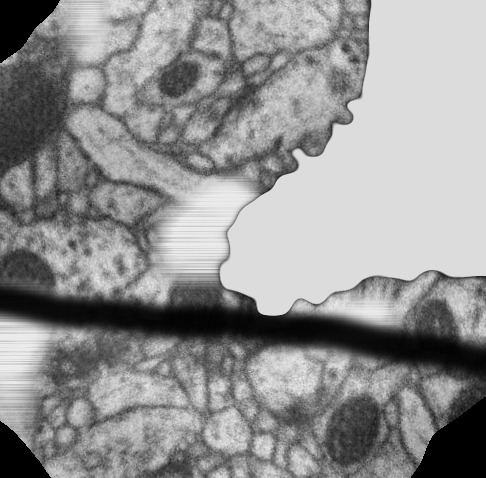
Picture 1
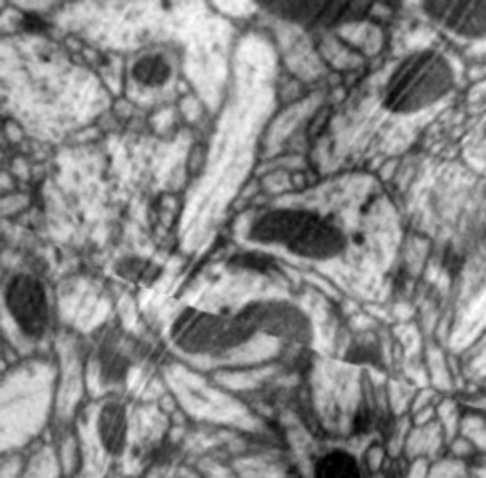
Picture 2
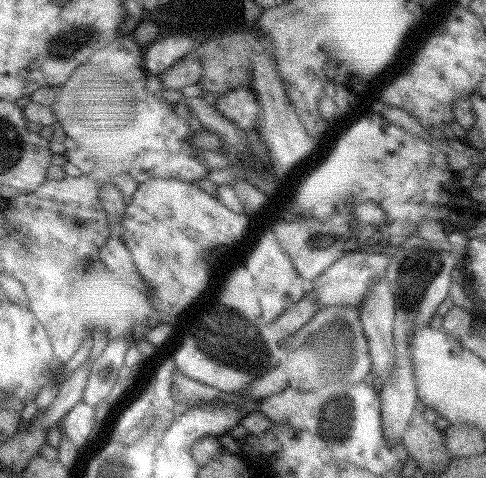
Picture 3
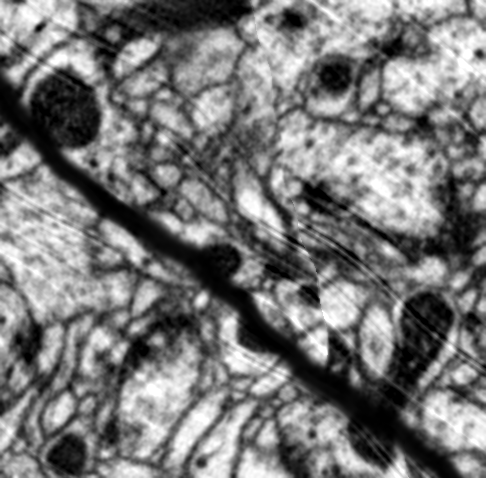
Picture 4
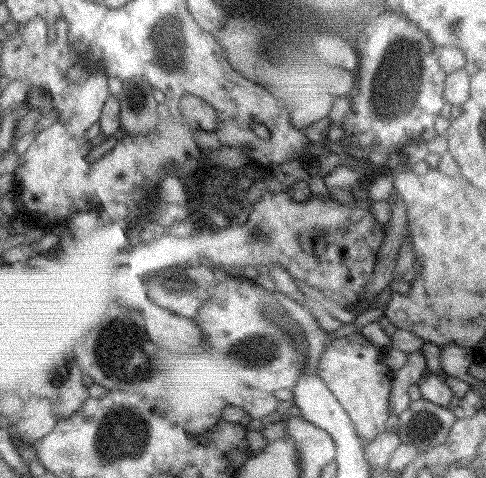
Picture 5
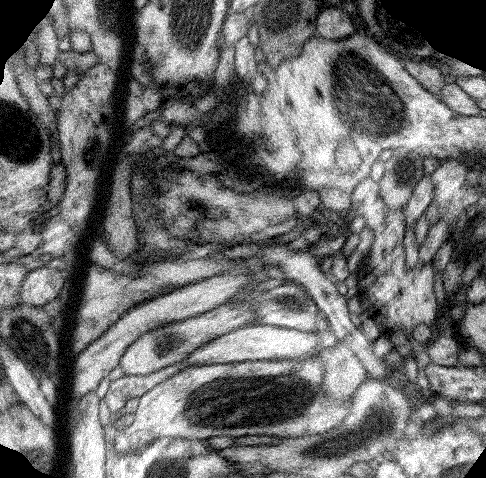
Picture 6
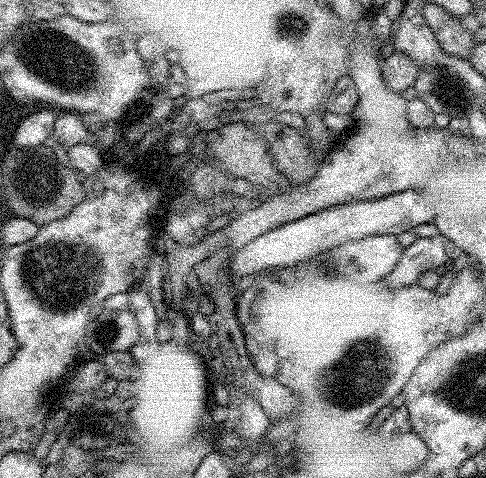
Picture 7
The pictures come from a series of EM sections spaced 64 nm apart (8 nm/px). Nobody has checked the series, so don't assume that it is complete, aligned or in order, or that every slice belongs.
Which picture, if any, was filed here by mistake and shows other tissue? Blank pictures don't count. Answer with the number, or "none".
none

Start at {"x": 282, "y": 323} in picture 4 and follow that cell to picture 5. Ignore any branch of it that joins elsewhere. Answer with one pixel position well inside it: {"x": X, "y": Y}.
{"x": 263, "y": 354}

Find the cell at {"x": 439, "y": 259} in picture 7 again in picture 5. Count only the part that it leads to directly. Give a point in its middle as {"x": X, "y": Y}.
{"x": 261, "y": 404}

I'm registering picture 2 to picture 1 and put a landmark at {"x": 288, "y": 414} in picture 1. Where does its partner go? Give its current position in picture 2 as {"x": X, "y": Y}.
{"x": 360, "y": 418}

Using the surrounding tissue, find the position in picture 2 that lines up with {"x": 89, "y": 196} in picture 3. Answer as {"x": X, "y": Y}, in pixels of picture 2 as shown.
{"x": 418, "y": 178}

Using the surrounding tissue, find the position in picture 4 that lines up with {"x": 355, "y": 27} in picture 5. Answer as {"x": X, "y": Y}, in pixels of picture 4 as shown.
{"x": 113, "y": 34}

